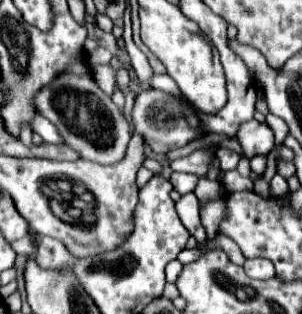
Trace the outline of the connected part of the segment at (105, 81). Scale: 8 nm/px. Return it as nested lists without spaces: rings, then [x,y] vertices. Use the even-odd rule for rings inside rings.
[[[106,64],[106,66],[94,66],[94,70],[96,70],[96,82],[98,82],[98,86],[108,94],[108,96],[112,96],[114,94],[114,78],[112,78],[112,66],[110,64]]]

